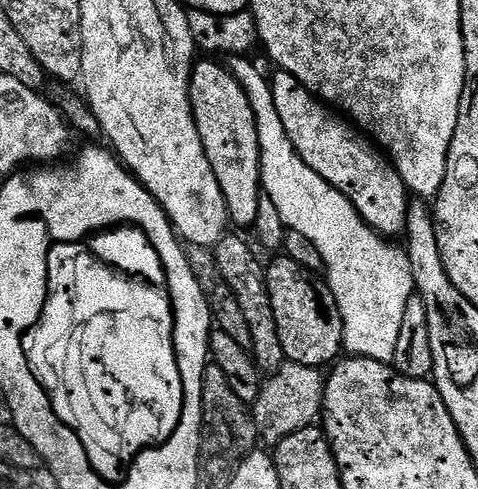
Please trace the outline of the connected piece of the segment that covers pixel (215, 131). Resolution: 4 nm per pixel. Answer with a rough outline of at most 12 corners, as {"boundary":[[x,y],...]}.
{"boundary":[[230,67],[191,70],[191,109],[232,225],[259,220],[253,106]]}

